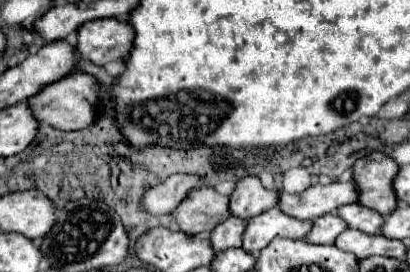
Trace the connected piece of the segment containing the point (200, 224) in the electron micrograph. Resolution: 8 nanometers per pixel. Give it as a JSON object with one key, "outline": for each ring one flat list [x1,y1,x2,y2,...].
{"outline":[[211,186,191,190,187,198,173,210,173,220,185,234,209,234,215,226,225,222,229,212,229,196,219,194]]}

